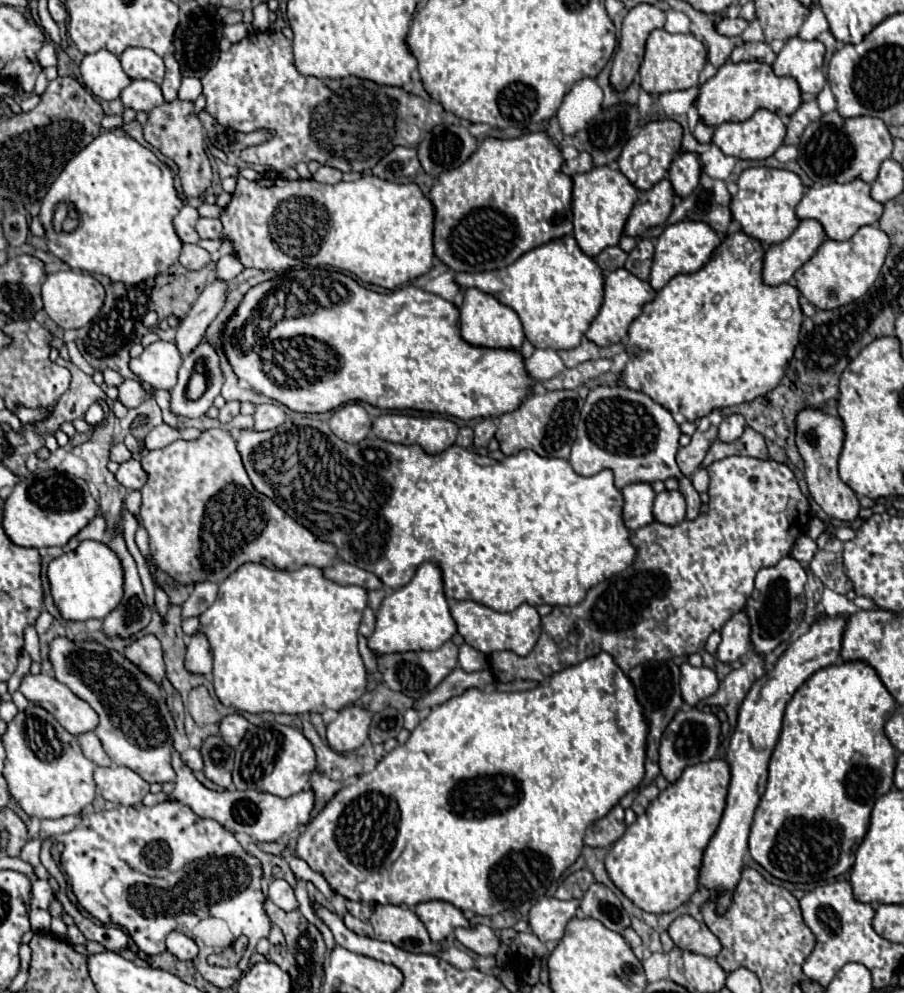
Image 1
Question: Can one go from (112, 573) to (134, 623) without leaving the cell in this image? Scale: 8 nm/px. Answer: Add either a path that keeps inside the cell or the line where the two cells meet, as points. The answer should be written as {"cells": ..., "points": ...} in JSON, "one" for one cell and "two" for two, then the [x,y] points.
{"cells":"two","points":[[102,620],[120,604],[123,597],[122,564],[118,556],[105,542]]}

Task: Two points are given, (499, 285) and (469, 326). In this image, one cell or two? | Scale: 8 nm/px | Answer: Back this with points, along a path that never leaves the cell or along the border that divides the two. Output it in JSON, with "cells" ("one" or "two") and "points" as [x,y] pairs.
{"cells":"two","points":[[464,291],[471,288],[479,289],[495,297],[502,305],[513,309],[522,322],[526,341]]}

